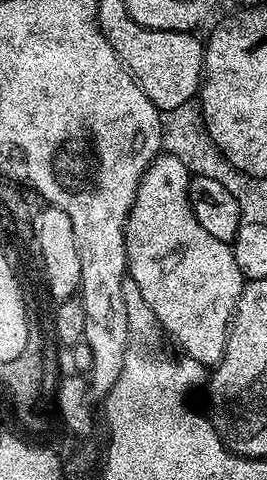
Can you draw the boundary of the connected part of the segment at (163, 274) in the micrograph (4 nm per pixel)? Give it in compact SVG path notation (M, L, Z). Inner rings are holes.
M162 153L153 160L137 183L135 201L125 222L125 248L129 258L127 275L135 281L135 285L139 285L139 293L149 311L155 313L160 330L164 334L166 331L185 350L182 352L188 358L212 369L225 352L225 339L229 336L233 310L247 280L241 274L239 265L235 265L232 246L219 241L219 237L211 237L211 233L207 233L207 229L203 229L193 215L189 185L185 182L186 169L187 165L183 165L179 157Z

